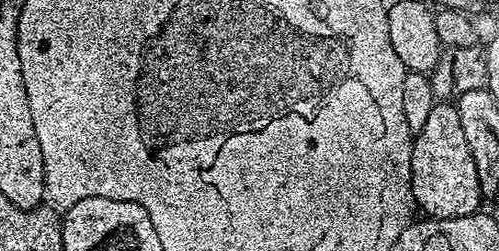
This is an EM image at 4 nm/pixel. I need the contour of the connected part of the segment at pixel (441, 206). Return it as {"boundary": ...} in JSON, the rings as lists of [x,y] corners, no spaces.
{"boundary":[[[448,100],[437,101],[434,108],[430,108],[430,116],[426,120],[426,124],[422,124],[420,130],[415,131],[414,141],[412,144],[412,159],[410,160],[410,172],[412,173],[412,200],[417,207],[424,209],[425,215],[434,218],[457,218],[458,216],[466,216],[467,214],[477,213],[481,209],[482,195],[480,185],[478,184],[478,168],[474,168],[474,156],[470,156],[470,144],[466,144],[466,132],[462,128],[462,120],[458,117],[455,105]]]}

